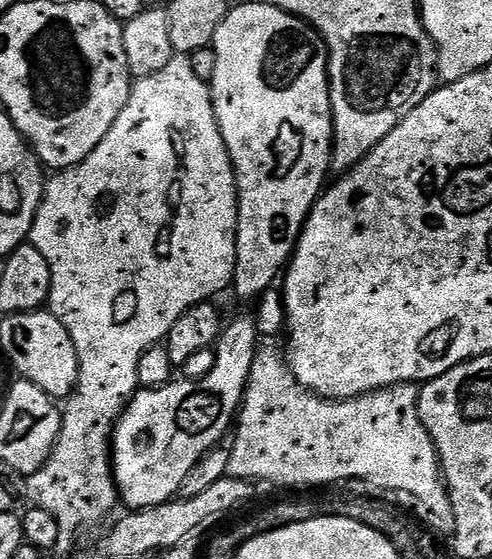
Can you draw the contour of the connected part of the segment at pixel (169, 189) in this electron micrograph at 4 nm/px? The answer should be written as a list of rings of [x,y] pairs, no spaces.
[[[183,55],[172,56],[161,71],[148,77],[140,77],[131,86],[129,103],[125,103],[125,111],[117,115],[117,123],[109,127],[109,135],[97,143],[97,147],[90,155],[75,165],[72,169],[56,172],[55,177],[46,182],[43,190],[43,202],[31,225],[29,243],[45,255],[45,263],[49,263],[51,272],[51,300],[49,311],[61,319],[61,327],[69,331],[69,339],[73,339],[73,347],[77,347],[79,360],[79,378],[75,384],[75,391],[66,398],[61,412],[63,422],[55,450],[50,459],[41,466],[36,473],[30,474],[27,480],[27,496],[30,504],[36,509],[49,511],[53,519],[57,519],[60,538],[67,539],[74,533],[82,531],[86,525],[99,521],[111,508],[117,505],[117,490],[111,467],[111,438],[115,432],[115,423],[127,408],[127,402],[135,396],[140,388],[139,364],[141,355],[149,351],[154,345],[166,342],[169,331],[181,315],[185,315],[194,305],[210,302],[211,297],[232,288],[235,280],[235,260],[237,259],[237,227],[239,226],[239,191],[235,188],[235,168],[231,162],[229,151],[225,147],[225,139],[219,130],[215,118],[215,104],[211,101],[210,84],[193,71],[190,60]]]

